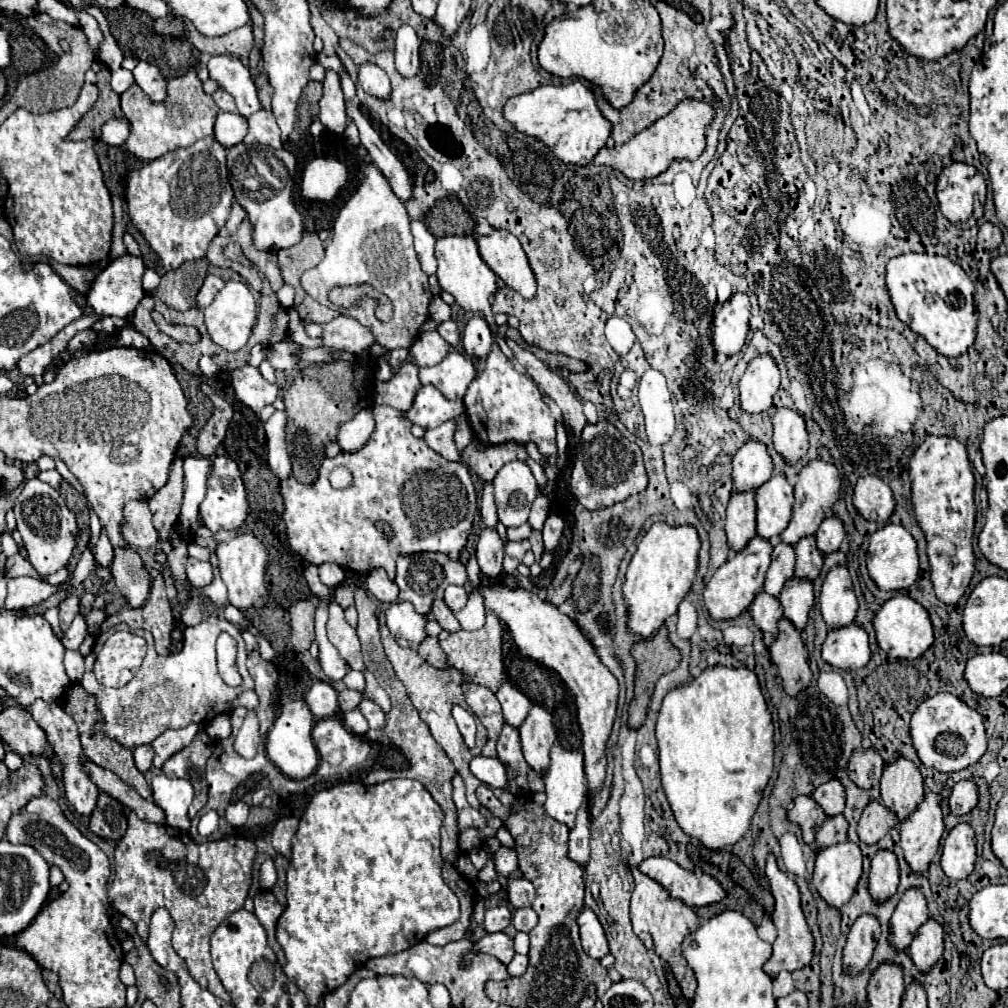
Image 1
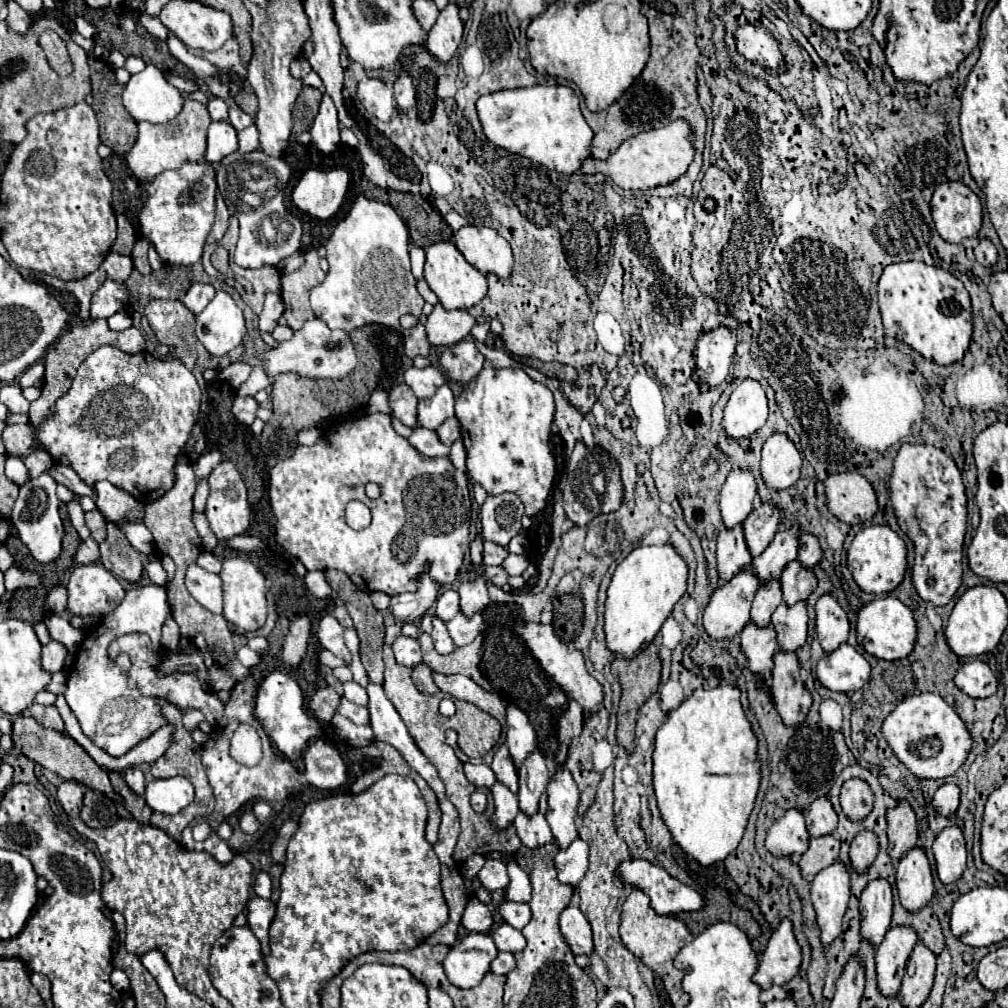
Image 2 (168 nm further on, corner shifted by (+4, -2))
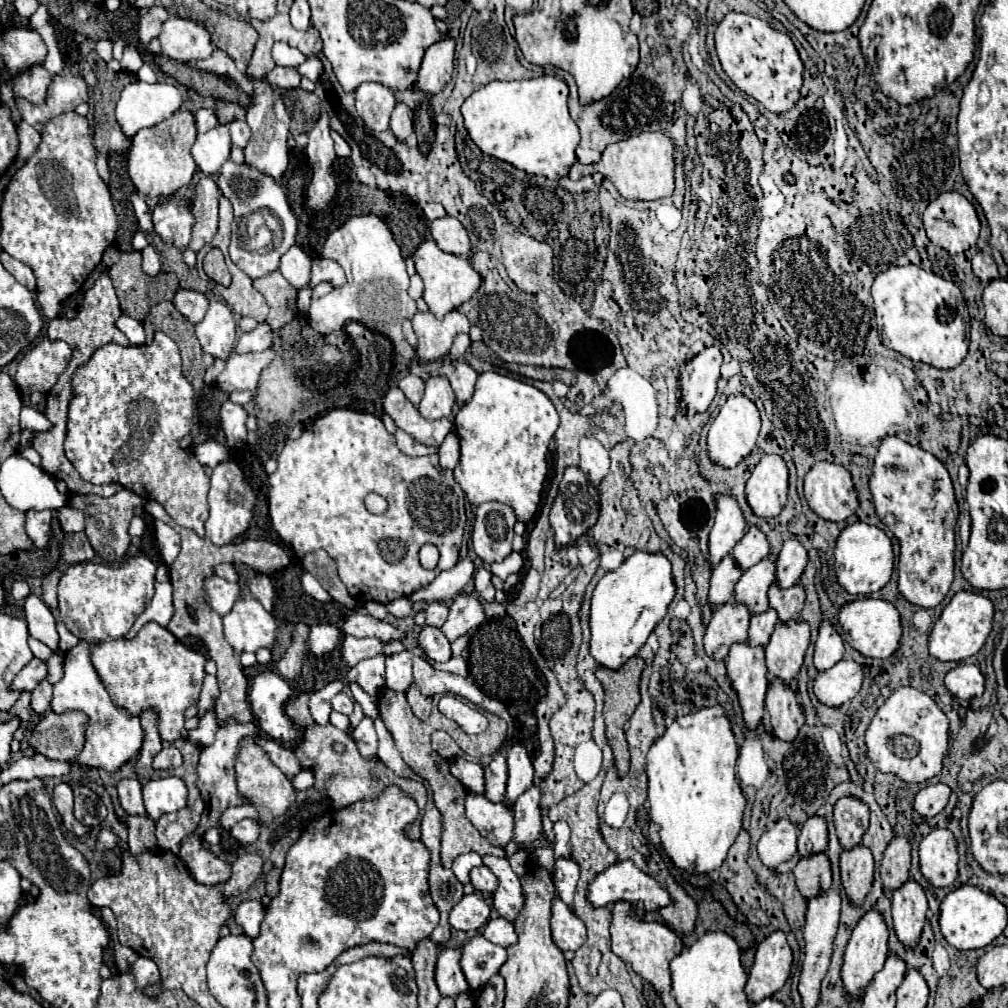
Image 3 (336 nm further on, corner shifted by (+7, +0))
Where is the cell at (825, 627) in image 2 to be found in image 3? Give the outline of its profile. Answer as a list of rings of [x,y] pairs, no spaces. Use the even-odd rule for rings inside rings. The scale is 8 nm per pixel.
[[[822,619],[818,639],[814,643],[814,665],[818,671],[830,669],[834,663],[838,663],[844,655],[842,637],[834,629],[834,625],[828,619]]]

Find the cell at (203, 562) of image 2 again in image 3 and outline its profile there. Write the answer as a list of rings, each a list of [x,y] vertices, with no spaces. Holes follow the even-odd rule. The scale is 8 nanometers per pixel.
[[[220,563],[220,565],[216,565],[216,567],[214,567],[214,573],[216,573],[218,577],[228,579],[228,581],[238,581],[238,573],[236,573],[234,567],[228,565],[228,563]]]

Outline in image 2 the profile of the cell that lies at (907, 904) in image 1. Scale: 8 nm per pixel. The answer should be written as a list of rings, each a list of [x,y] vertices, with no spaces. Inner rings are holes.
[[[891,927],[877,947],[877,987],[883,997],[895,997],[899,993],[905,965],[915,943],[915,931],[907,931],[907,927]]]

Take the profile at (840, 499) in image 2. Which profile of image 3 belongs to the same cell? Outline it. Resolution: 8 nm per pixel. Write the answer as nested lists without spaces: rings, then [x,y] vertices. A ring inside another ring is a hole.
[[[828,461],[816,463],[806,473],[804,495],[810,509],[826,521],[846,521],[860,507],[850,471]]]

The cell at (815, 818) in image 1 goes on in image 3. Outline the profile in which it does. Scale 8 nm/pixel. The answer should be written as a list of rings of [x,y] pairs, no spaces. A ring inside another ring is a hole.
[[[778,819],[772,829],[768,829],[758,841],[758,855],[762,863],[770,869],[776,869],[780,863],[796,855],[796,837],[798,825],[788,819]]]

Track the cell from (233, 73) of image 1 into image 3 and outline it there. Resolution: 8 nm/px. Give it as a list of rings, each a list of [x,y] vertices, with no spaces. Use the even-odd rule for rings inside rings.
[[[234,119],[228,123],[228,129],[230,129],[230,135],[232,135],[232,143],[238,145],[238,147],[246,147],[248,139],[250,139],[250,129],[246,123]]]

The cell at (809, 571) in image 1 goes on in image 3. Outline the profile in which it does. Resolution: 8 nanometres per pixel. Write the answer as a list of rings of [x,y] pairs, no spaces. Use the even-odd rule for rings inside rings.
[[[772,583],[768,597],[770,597],[770,607],[778,611],[780,621],[788,621],[788,619],[800,617],[800,611],[806,599],[806,591],[800,583],[792,585],[792,589],[780,589],[780,585]]]

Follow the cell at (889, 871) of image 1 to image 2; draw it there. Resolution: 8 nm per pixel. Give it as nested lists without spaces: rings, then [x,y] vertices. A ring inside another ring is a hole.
[[[875,879],[861,895],[861,937],[877,947],[891,927],[893,895],[889,883]]]

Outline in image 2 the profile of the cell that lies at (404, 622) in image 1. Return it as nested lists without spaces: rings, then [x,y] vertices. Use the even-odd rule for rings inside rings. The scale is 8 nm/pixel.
[[[399,637],[395,643],[393,643],[393,653],[395,653],[395,659],[399,665],[403,667],[415,667],[421,663],[421,649],[419,649],[419,643],[417,639],[409,639],[409,637]]]

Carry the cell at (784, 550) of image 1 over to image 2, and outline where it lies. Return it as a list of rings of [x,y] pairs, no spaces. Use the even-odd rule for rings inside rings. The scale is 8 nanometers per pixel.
[[[771,581],[759,587],[755,599],[753,599],[753,609],[751,609],[751,621],[757,627],[767,627],[771,621],[773,611],[783,603],[783,595],[779,591],[779,581]]]

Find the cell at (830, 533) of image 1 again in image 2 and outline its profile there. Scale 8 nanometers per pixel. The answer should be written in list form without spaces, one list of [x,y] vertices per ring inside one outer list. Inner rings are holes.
[[[809,533],[801,535],[799,537],[799,553],[797,553],[797,561],[801,563],[801,567],[813,569],[821,557],[823,557],[823,551],[819,547],[819,539]]]

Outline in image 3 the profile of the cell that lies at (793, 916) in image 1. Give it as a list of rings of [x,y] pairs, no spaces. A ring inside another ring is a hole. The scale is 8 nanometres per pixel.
[[[782,931],[770,933],[756,949],[754,965],[748,973],[748,983],[744,993],[750,1003],[758,1003],[766,997],[772,997],[778,989],[784,987],[790,977],[792,967],[792,949]]]

